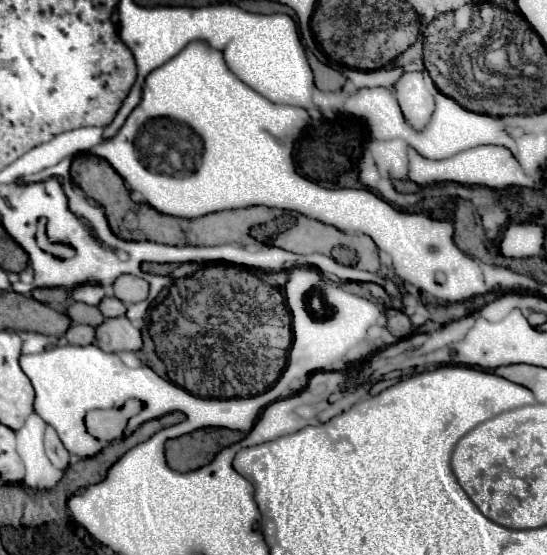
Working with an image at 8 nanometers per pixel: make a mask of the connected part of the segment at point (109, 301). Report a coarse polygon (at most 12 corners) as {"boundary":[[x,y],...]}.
{"boundary":[[104,297],[98,305],[104,317],[122,317],[126,307],[116,297]]}

